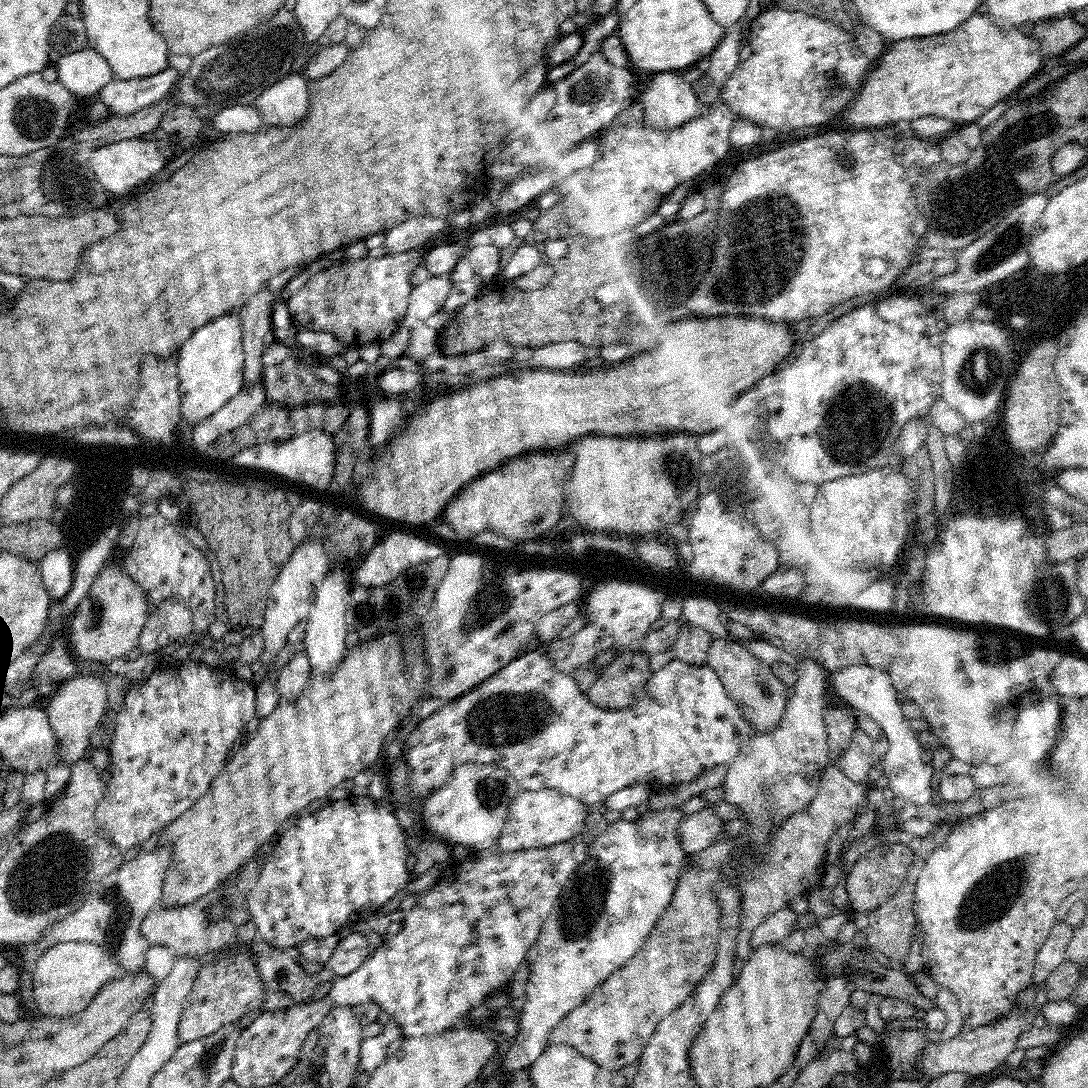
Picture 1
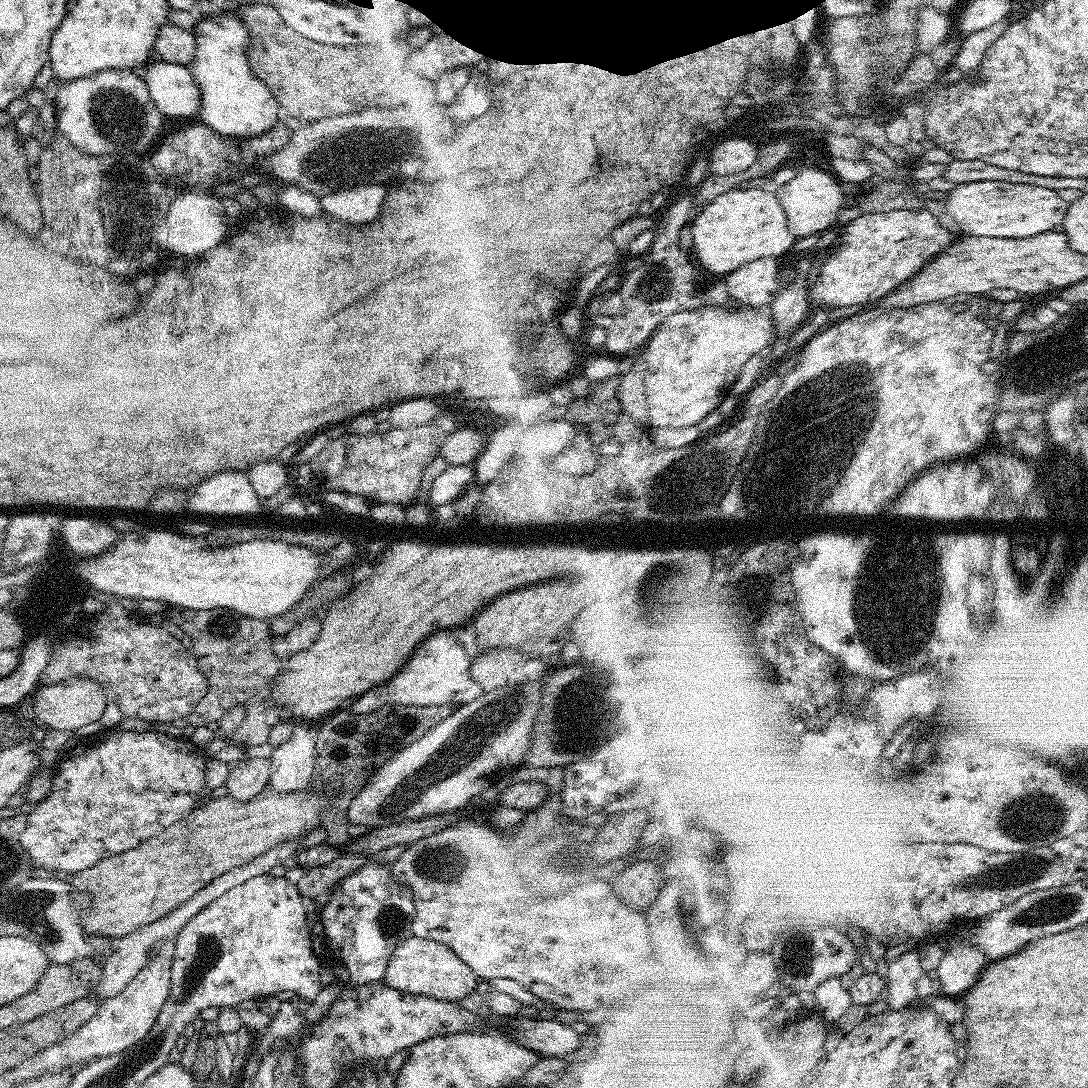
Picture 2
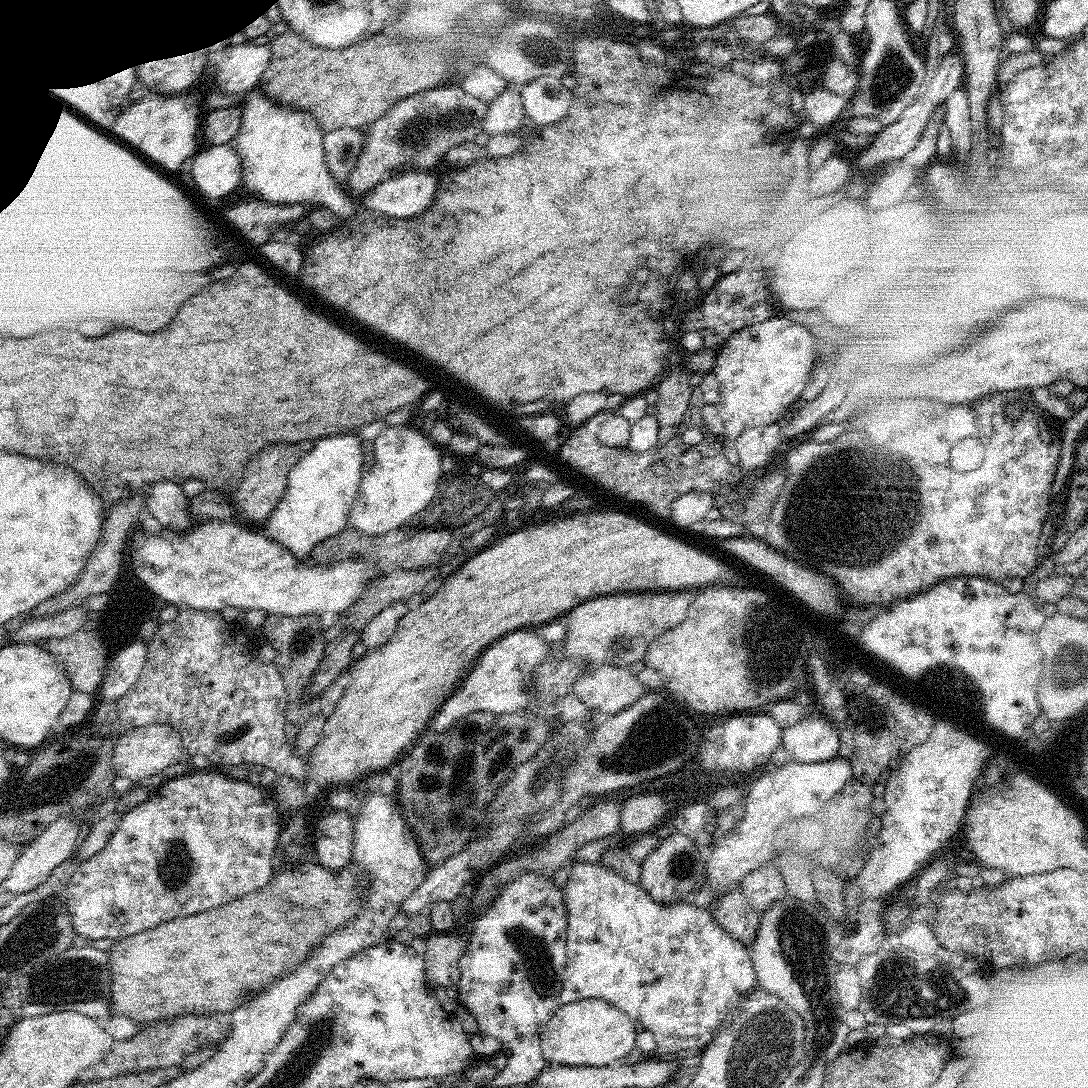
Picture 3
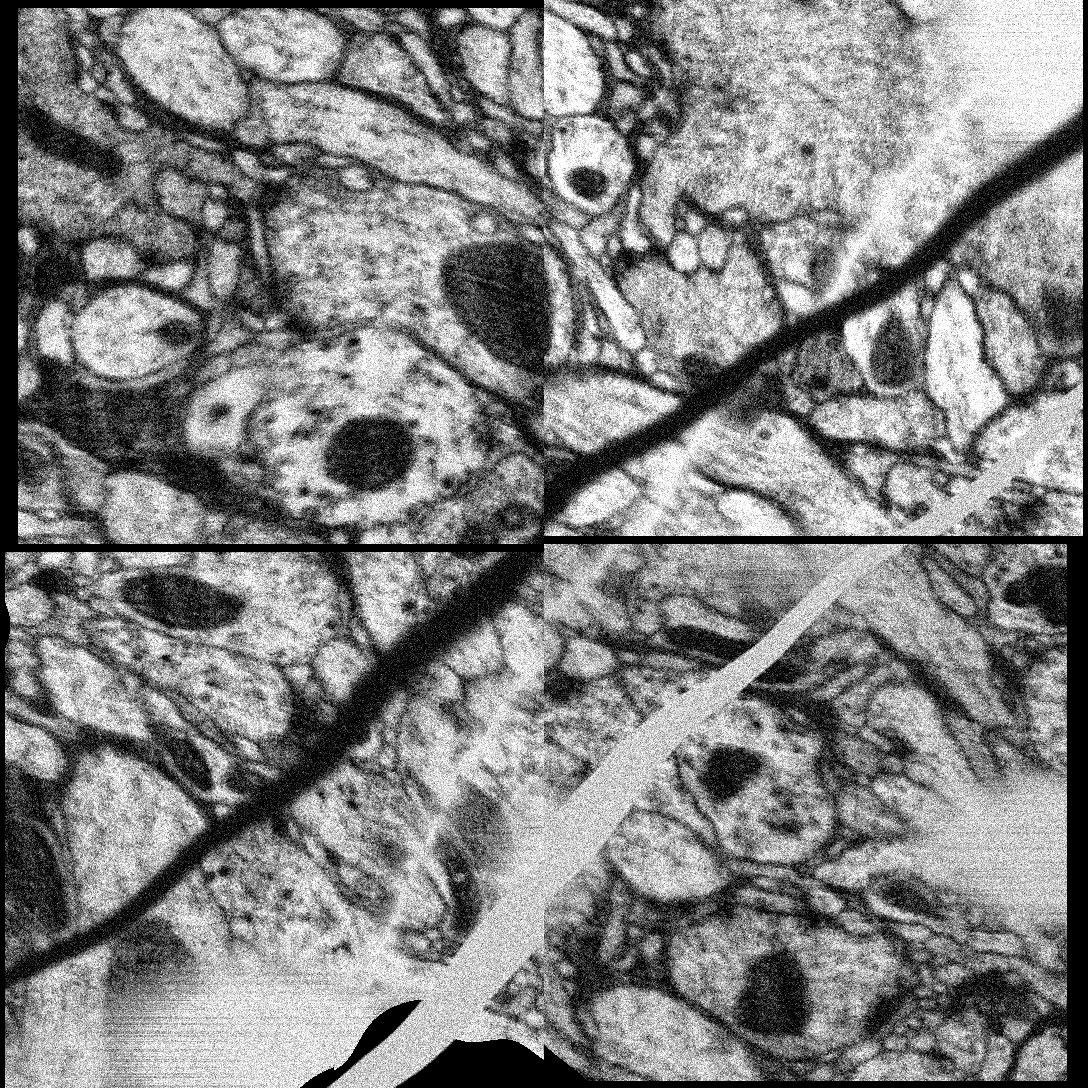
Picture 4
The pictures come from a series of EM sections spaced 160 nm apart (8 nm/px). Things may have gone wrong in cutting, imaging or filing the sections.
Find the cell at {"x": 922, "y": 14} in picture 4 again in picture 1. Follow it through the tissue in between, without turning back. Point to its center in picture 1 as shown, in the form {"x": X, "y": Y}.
{"x": 287, "y": 101}

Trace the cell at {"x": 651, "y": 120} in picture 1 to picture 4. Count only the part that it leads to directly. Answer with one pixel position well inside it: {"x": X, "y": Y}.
{"x": 526, "y": 91}

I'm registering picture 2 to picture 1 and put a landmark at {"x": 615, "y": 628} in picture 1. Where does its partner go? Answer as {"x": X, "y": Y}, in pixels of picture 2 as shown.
{"x": 559, "y": 827}

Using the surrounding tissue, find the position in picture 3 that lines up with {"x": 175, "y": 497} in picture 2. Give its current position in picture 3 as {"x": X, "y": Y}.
{"x": 285, "y": 451}

